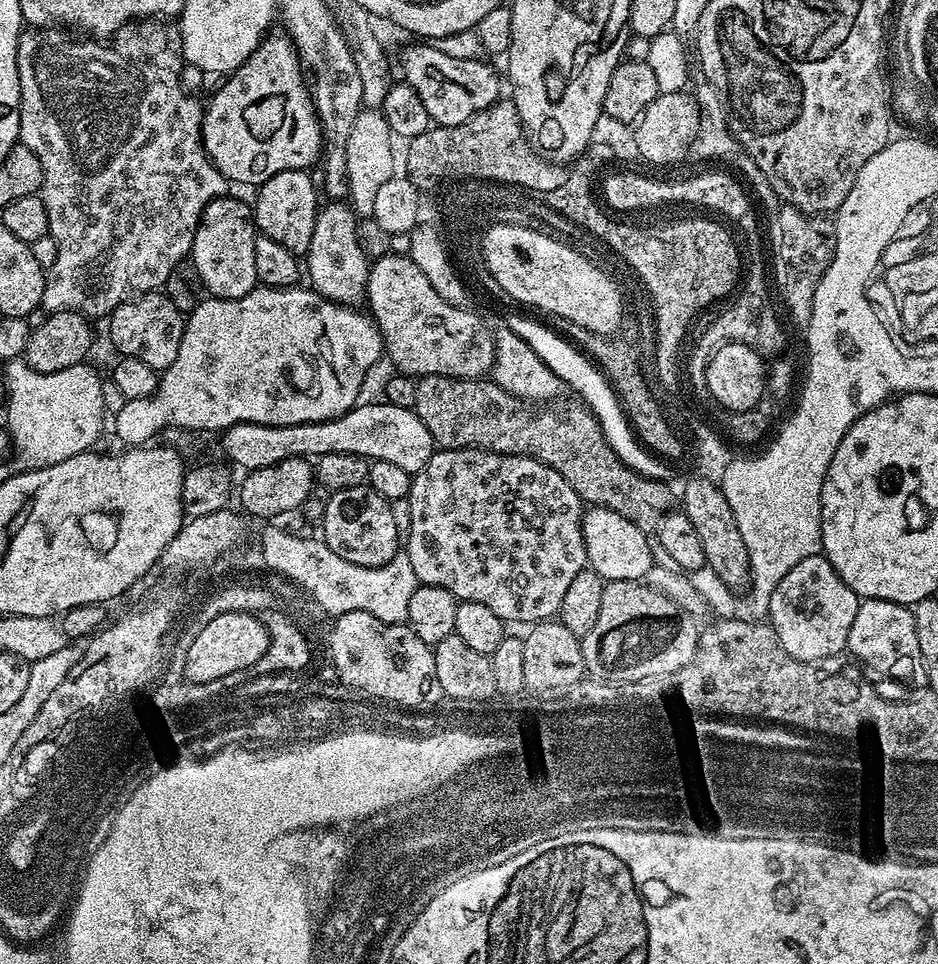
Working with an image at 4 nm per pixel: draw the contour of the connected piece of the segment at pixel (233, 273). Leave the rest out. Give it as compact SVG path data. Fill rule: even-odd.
M232 194L211 200L202 210L194 234L190 261L196 267L195 279L204 283L209 297L218 300L237 300L250 294L258 286L254 266L254 242L258 235L251 203L243 204Z

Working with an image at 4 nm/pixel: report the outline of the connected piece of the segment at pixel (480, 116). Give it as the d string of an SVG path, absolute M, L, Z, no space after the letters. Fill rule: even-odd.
M502 98L472 115L458 126L432 126L409 139L405 175L416 187L436 188L457 181L492 181L505 185L519 183L544 193L556 190L566 182L569 171L561 164L540 157L524 135L516 104Z

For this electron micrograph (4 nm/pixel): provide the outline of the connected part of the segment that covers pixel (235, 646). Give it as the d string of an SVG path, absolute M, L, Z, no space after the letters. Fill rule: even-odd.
M248 610L224 612L211 619L191 643L186 651L184 679L194 683L212 682L233 674L236 670L244 670L258 662L268 648L269 635L258 615Z

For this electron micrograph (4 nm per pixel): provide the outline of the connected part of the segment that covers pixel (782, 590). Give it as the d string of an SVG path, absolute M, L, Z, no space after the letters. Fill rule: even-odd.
M821 554L802 558L802 562L798 562L798 566L794 566L778 586L774 586L766 620L790 658L811 664L828 662L831 656L847 649L850 626L854 626L860 602L861 597L842 582L834 566Z

